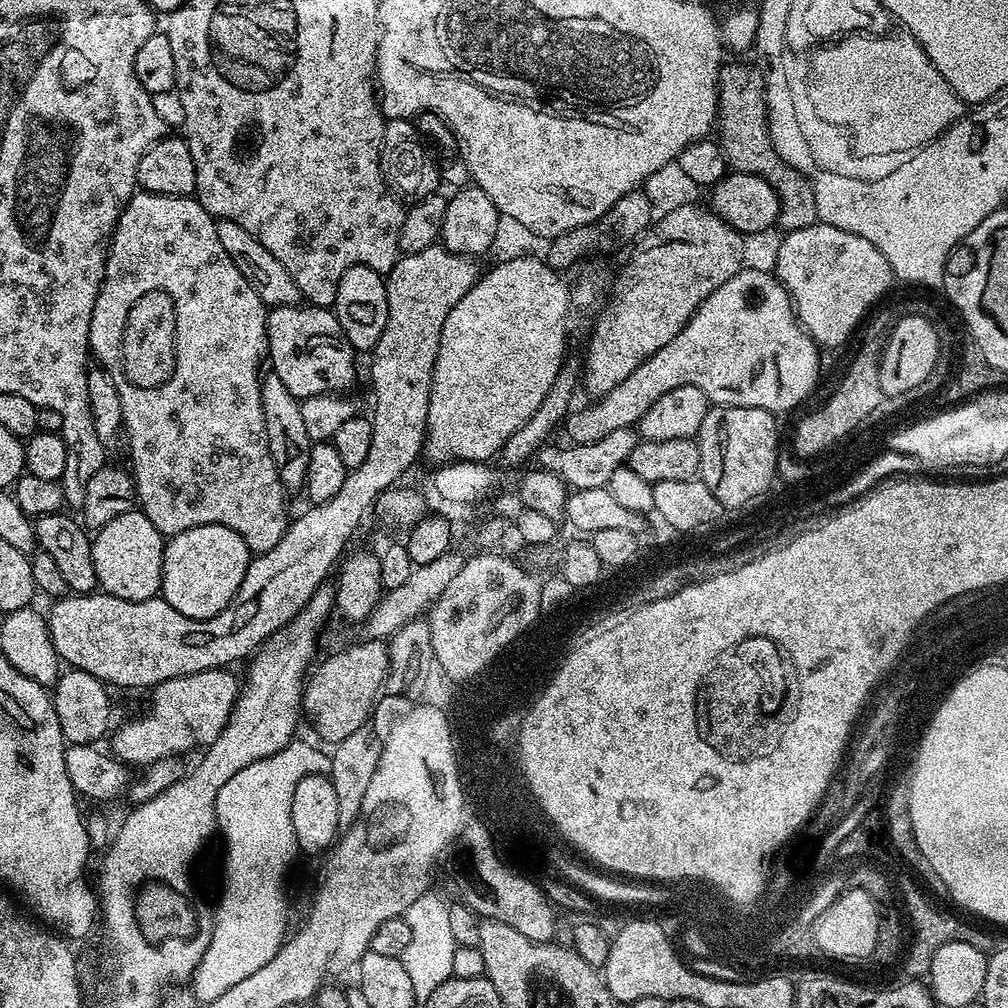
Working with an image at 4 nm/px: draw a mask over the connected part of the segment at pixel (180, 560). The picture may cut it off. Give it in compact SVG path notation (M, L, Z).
M207 524L206 526L198 526L190 530L182 530L176 536L167 537L164 545L164 578L162 581L162 599L170 602L170 606L174 606L174 610L178 610L178 614L186 614L186 618L194 618L195 620L209 620L211 616L218 615L222 610L226 610L236 596L238 586L242 586L242 578L248 569L248 561L250 553L246 542L234 530L230 530L226 526L218 526L217 524Z

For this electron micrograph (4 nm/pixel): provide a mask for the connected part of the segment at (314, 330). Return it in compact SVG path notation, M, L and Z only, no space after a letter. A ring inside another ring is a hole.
M287 304L268 312L267 359L272 359L271 371L282 378L286 390L305 400L318 394L340 394L345 391L348 376L356 372L358 352L344 336L335 311L315 306Z

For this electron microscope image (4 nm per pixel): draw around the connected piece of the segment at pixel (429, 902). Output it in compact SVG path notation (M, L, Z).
M429 890L410 902L408 911L403 915L404 921L410 926L410 942L406 942L402 959L406 974L410 977L410 986L414 986L414 994L420 1002L427 1002L434 990L442 986L442 982L453 979L454 950L458 947L450 930L449 901L435 896L434 892Z

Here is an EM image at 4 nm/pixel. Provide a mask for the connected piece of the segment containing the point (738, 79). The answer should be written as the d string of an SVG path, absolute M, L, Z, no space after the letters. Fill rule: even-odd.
M725 63L720 70L720 81L716 84L716 122L714 125L715 135L718 137L718 143L727 160L729 169L754 174L766 182L778 194L780 199L780 218L779 227L784 227L785 233L794 230L802 230L806 226L817 223L816 203L814 202L814 190L810 182L794 166L790 166L774 150L772 139L768 133L768 105L764 102L764 77L759 67L751 68L748 64L728 64Z

